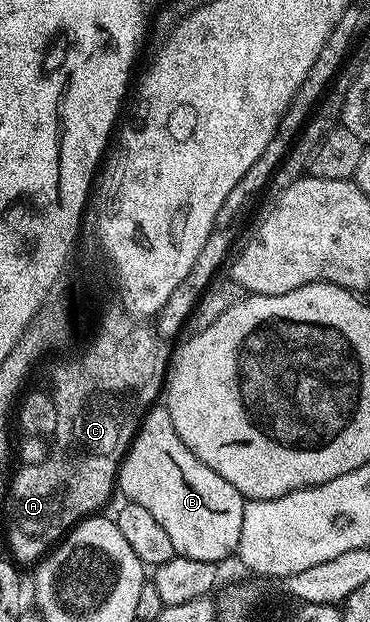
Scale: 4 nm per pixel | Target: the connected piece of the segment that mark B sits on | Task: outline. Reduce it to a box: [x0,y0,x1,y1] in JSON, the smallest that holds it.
[117,405,247,564]

